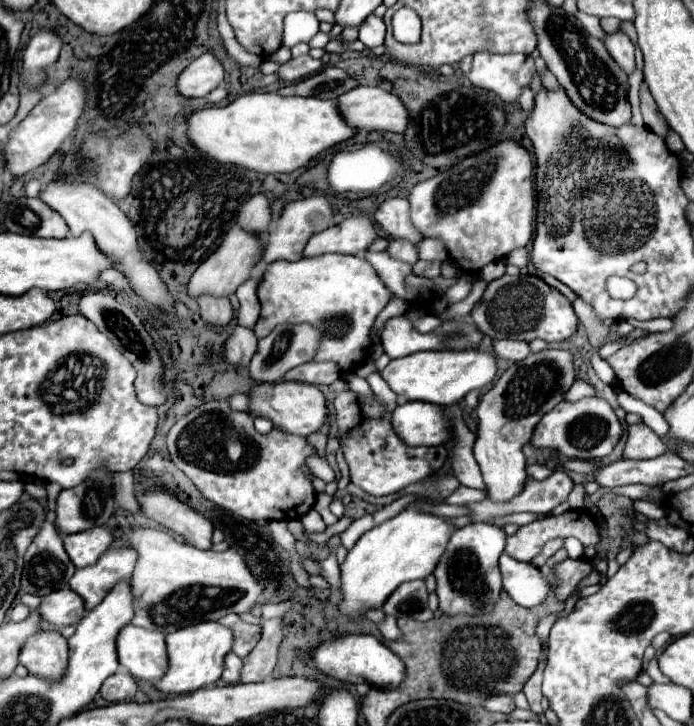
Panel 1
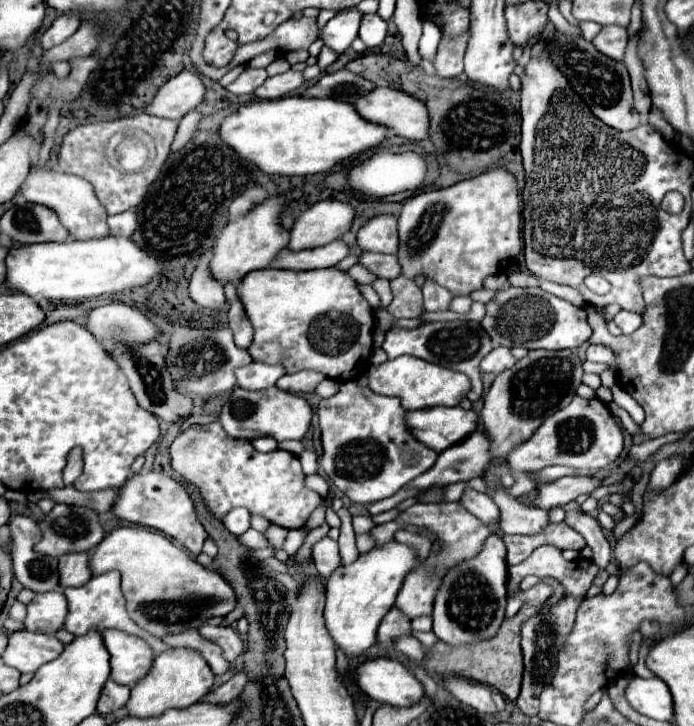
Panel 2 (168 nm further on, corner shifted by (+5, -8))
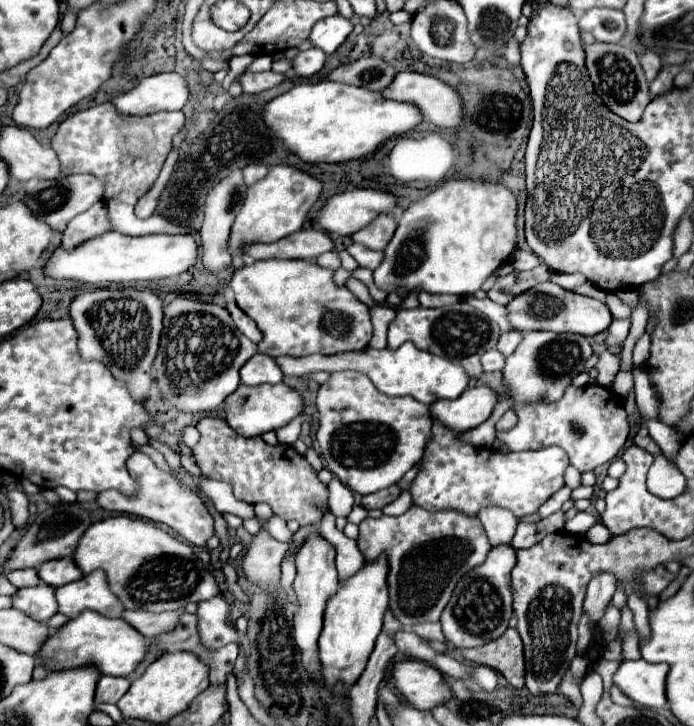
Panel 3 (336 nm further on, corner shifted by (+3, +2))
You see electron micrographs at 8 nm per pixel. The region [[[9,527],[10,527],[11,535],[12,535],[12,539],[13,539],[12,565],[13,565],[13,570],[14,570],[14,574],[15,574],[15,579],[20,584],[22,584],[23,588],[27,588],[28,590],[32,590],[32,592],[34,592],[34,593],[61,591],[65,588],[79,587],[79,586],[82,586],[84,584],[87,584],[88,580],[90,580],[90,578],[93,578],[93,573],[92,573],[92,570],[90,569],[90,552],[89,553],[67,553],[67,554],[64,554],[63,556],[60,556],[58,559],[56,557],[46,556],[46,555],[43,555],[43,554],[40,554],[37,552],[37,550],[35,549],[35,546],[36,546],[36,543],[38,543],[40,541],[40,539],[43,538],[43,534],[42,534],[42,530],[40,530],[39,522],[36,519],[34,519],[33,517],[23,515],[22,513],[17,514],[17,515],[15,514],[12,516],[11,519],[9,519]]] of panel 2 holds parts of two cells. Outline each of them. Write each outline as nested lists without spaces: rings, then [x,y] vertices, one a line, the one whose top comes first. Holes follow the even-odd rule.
[[[21,513],[15,514],[9,519],[9,527],[13,539],[12,565],[15,579],[22,584],[23,588],[32,590],[34,593],[61,591],[57,558],[40,554],[35,549],[36,543],[43,538],[39,522],[33,517]]]
[[[67,553],[60,556],[59,564],[59,586],[61,589],[79,587],[88,583],[93,578],[90,569],[89,553]]]

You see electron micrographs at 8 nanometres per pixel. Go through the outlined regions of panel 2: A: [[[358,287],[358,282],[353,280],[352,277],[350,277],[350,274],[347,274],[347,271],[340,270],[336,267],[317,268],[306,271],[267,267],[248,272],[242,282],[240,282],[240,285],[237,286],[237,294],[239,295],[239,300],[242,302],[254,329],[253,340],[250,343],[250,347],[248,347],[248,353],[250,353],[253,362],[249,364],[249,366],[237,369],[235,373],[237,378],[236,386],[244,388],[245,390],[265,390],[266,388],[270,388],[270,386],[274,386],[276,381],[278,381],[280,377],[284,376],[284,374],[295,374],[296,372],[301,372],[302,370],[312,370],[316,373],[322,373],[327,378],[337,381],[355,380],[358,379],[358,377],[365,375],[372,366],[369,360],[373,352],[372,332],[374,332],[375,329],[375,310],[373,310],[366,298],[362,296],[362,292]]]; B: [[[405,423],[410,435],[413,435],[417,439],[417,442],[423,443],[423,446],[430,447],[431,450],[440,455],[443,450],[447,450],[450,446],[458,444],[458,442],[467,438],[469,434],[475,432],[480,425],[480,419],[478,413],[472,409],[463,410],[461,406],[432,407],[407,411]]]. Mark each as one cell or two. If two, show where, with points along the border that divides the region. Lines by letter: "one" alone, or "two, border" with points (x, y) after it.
A: two, border (253, 361), (280, 362), (287, 372)
B: one

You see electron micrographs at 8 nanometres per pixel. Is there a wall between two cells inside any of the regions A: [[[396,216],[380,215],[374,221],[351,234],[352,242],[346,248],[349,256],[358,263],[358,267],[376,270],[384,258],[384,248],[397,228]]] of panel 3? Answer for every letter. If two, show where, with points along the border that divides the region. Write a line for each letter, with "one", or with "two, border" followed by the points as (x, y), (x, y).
A: two, border (353, 243), (359, 243), (370, 249), (382, 251)

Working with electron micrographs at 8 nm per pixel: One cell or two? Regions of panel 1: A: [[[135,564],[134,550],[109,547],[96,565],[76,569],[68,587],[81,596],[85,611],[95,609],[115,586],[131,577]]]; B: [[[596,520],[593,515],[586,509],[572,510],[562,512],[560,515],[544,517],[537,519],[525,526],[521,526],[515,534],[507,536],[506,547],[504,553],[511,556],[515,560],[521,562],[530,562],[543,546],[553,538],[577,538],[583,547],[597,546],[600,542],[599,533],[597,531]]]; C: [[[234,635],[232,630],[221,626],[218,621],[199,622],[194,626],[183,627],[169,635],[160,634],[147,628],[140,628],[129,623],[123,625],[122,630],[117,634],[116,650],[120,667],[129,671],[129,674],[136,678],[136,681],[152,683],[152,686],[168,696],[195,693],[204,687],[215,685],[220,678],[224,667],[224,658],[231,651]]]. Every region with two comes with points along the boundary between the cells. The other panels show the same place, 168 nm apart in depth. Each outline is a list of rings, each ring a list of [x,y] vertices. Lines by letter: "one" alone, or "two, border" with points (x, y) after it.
A: one
B: one
C: two, border (166, 635), (164, 638), (167, 655), (166, 672), (152, 683)

